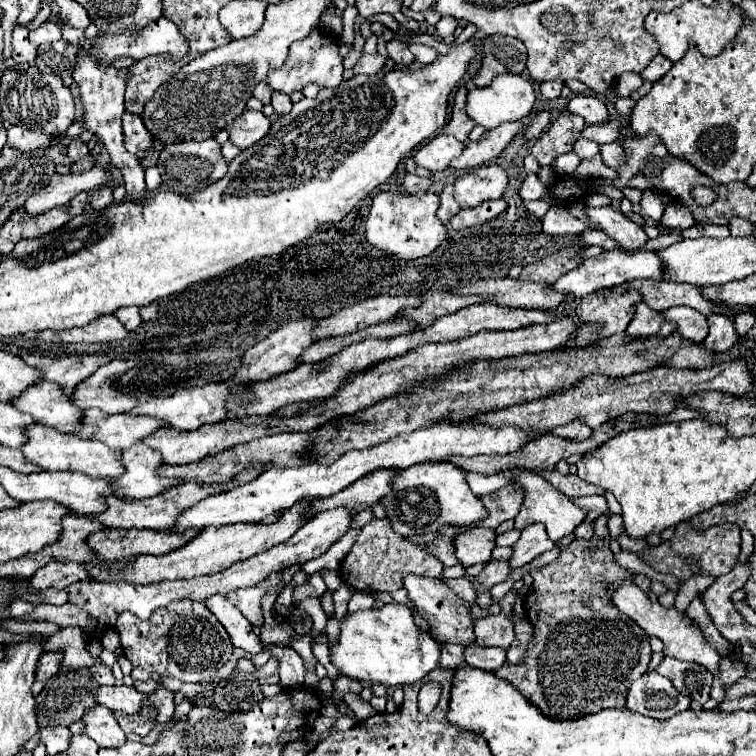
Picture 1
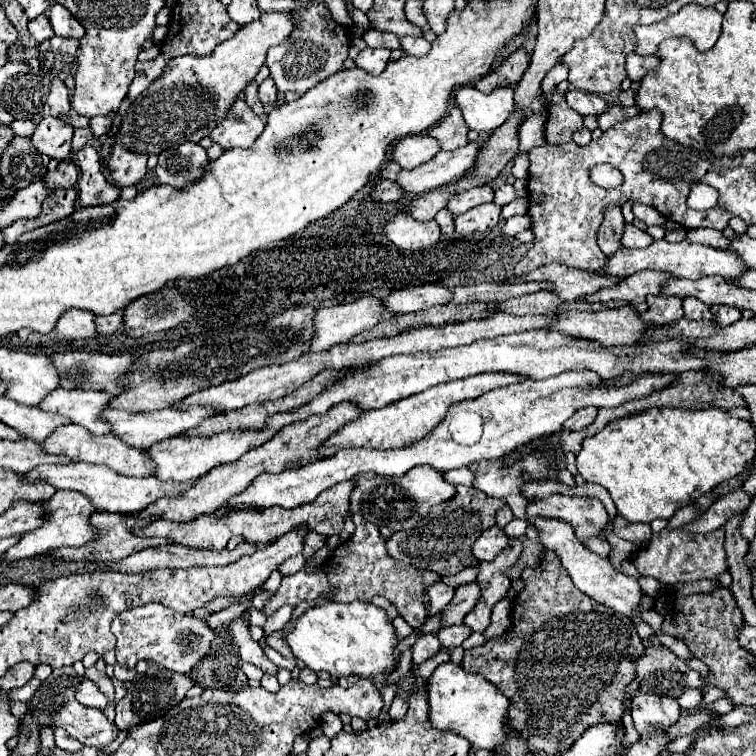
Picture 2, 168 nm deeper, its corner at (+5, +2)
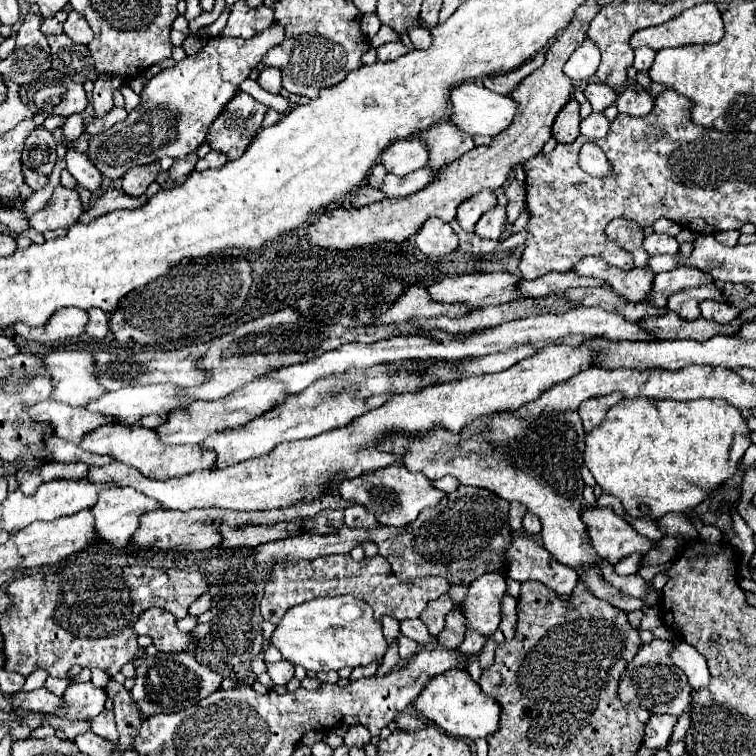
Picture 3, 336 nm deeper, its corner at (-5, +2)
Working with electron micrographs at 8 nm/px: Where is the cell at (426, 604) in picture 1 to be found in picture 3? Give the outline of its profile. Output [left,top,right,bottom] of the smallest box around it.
[460,630,484,654]

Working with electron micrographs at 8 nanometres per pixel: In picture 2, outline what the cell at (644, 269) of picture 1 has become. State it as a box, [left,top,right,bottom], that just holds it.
[600,240,748,278]

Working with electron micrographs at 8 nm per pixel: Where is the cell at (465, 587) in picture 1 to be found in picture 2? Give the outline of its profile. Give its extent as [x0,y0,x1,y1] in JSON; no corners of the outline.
[428,582,454,618]

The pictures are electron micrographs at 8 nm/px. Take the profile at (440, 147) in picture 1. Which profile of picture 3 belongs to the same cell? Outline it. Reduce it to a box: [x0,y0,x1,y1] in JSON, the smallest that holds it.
[380,138,428,176]

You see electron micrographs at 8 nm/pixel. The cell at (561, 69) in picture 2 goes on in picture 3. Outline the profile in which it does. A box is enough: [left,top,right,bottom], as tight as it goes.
[564,38,600,82]

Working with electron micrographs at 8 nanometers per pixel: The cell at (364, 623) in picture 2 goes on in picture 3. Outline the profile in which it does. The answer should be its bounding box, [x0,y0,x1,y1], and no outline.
[270,596,388,672]

